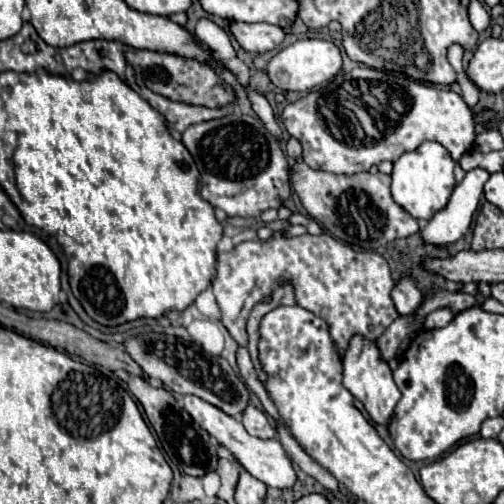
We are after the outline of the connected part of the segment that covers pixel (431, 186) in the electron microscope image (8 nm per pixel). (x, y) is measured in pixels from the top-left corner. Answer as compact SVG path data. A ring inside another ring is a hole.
M422 142L418 150L410 150L402 154L392 168L392 198L416 220L430 220L436 212L440 212L456 186L454 180L454 158L450 152L438 142Z

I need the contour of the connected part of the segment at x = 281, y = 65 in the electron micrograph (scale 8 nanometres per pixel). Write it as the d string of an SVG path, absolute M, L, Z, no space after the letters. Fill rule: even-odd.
M306 38L306 40L298 40L294 44L282 48L268 62L268 76L280 90L306 92L306 90L312 90L312 88L324 84L326 80L334 78L340 72L340 68L342 68L342 54L334 42Z

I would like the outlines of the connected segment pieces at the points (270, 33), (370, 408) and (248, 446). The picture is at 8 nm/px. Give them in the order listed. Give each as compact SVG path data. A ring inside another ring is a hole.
M230 22L232 34L240 42L240 46L248 52L270 52L276 50L286 34L282 28L272 24L244 24L244 22Z
M354 334L354 338L348 344L348 350L342 358L344 364L344 386L350 390L350 394L364 402L366 412L372 416L376 424L388 424L388 420L394 414L394 408L400 400L400 390L392 378L390 366L384 362L376 342L362 338L360 334Z
M186 394L186 396L182 396L182 404L184 404L184 410L192 416L192 420L196 424L200 424L222 446L226 446L234 454L234 458L244 466L244 470L250 472L254 478L258 478L266 486L278 488L278 490L286 490L296 484L296 472L294 472L292 460L288 458L288 454L284 452L282 444L276 438L262 440L262 438L250 436L238 418L230 418L230 414L222 414L222 410L218 410L216 406L210 406L210 402L202 402L202 398L198 398L198 396Z

